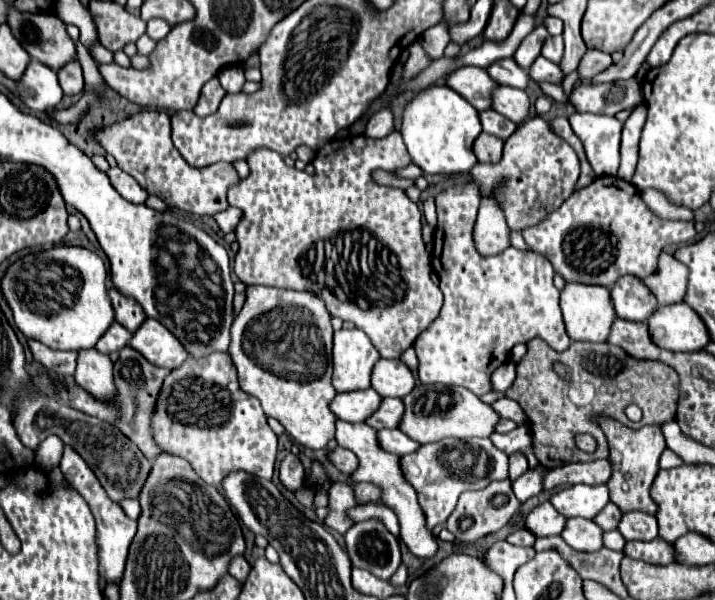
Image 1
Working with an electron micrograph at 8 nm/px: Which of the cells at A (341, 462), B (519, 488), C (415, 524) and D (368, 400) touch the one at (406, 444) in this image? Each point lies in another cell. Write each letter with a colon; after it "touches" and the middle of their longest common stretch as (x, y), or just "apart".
A: apart
B: apart
C: touches (383, 447)
D: apart

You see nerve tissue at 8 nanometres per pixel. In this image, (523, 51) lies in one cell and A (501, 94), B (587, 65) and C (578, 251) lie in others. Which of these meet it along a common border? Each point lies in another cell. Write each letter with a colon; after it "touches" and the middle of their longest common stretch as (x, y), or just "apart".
A: apart
B: apart
C: apart

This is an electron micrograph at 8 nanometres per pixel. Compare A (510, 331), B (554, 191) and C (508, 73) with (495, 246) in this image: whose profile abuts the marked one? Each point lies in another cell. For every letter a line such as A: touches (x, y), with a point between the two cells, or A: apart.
A: touches (473, 239)
B: touches (500, 207)
C: apart

